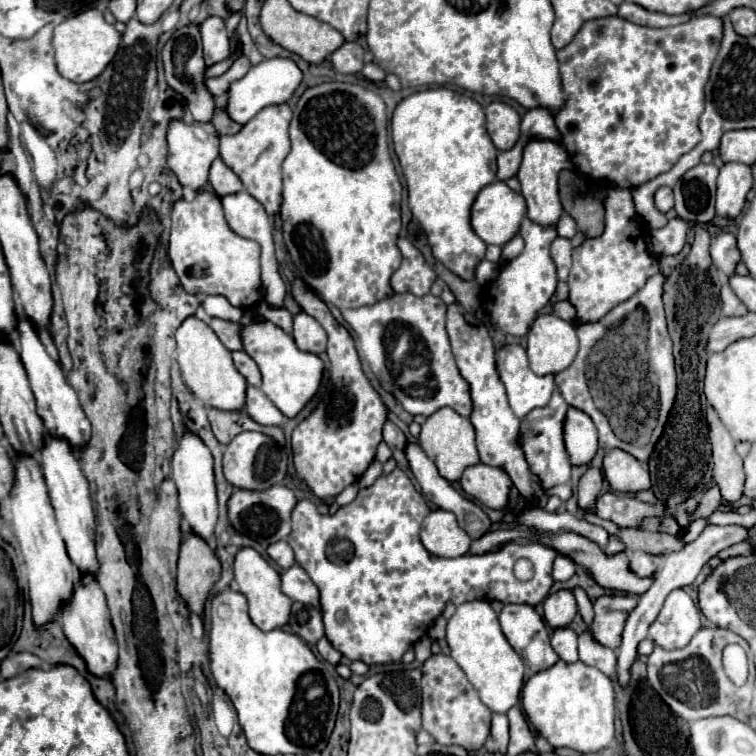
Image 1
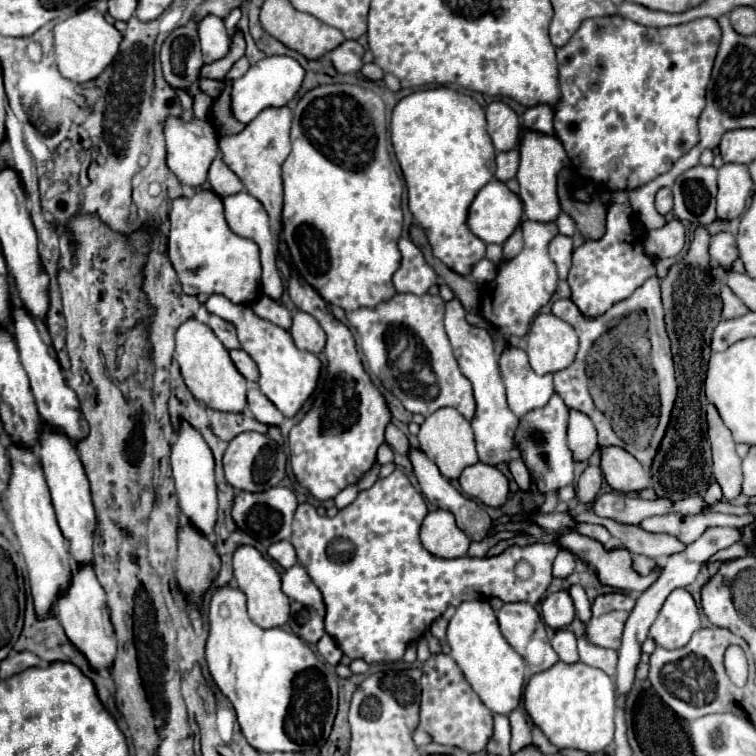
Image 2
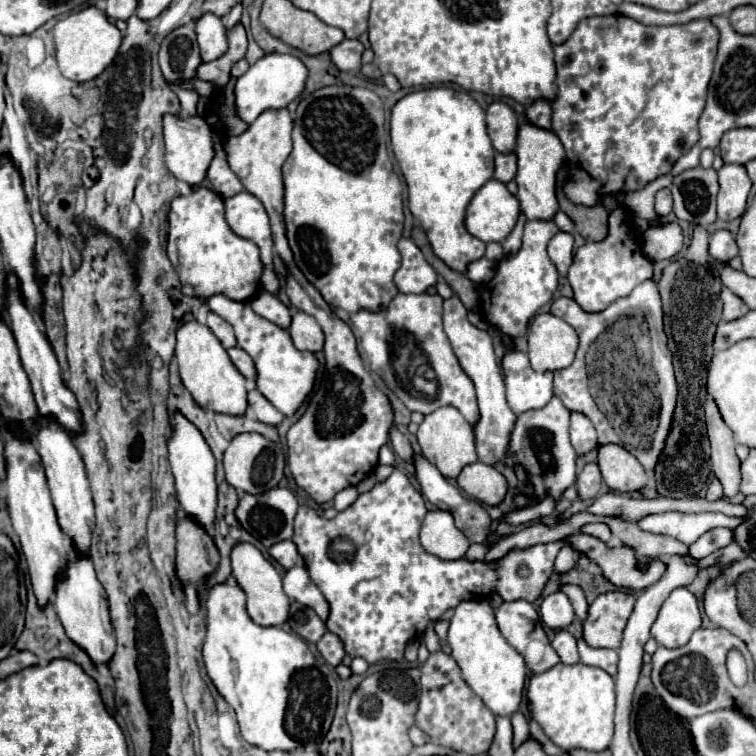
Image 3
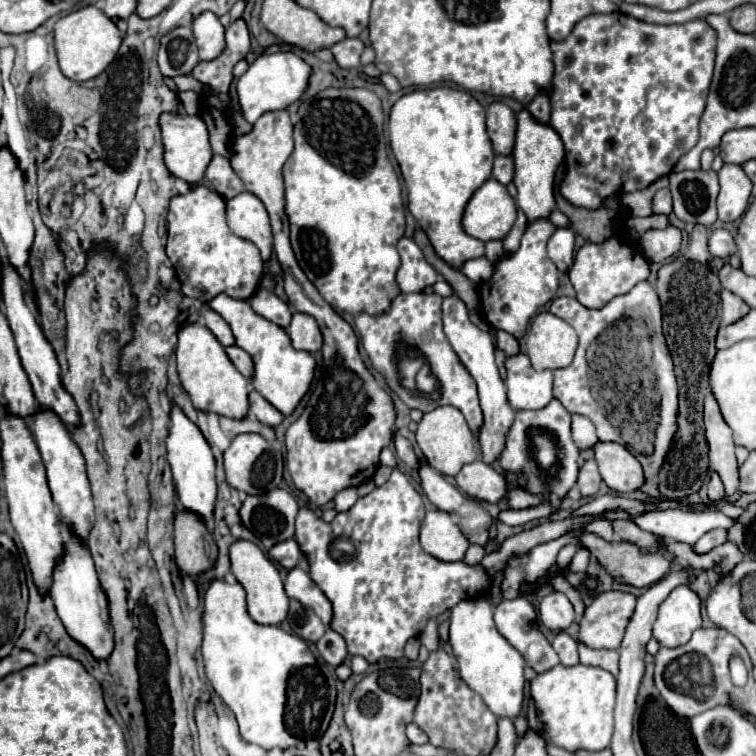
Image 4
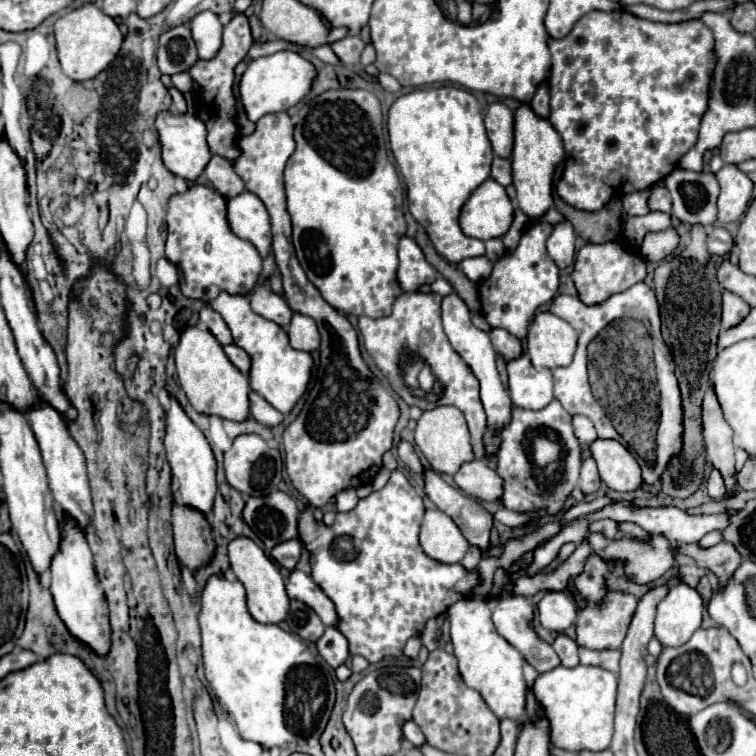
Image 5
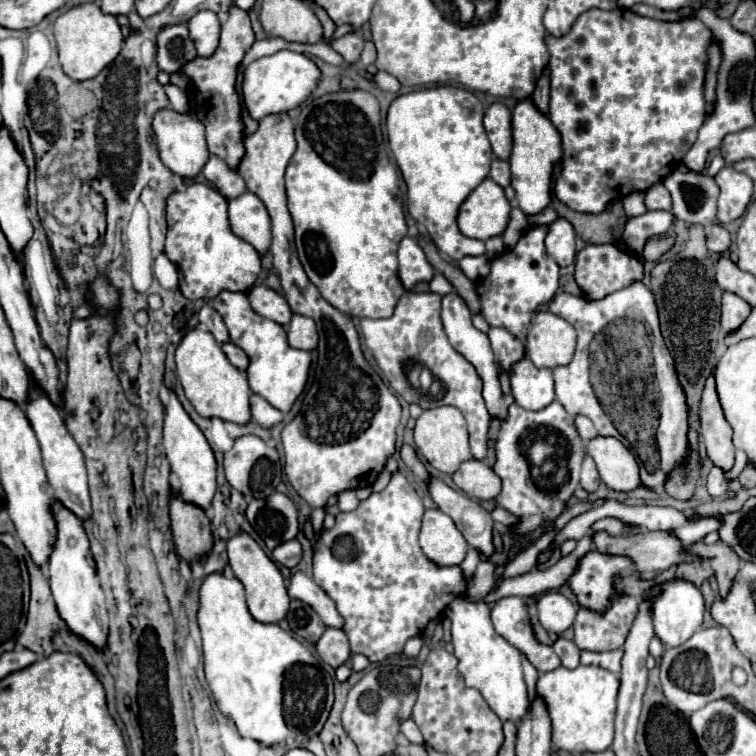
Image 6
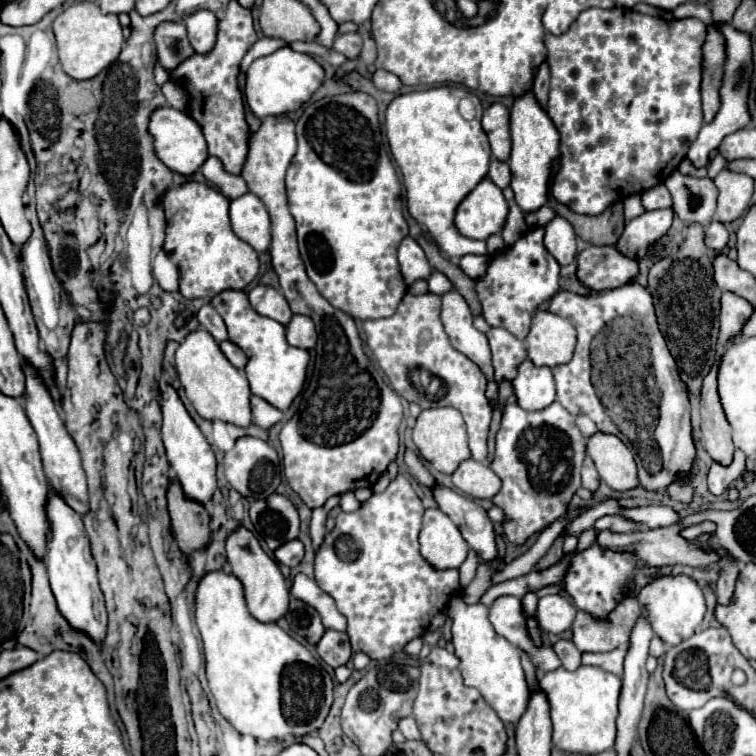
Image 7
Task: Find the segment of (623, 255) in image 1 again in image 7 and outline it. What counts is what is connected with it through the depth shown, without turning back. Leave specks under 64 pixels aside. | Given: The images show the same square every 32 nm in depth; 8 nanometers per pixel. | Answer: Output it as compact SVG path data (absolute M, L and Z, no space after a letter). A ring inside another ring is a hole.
M588 246L578 256L578 278L594 292L620 288L636 274L636 260L618 254L612 246Z

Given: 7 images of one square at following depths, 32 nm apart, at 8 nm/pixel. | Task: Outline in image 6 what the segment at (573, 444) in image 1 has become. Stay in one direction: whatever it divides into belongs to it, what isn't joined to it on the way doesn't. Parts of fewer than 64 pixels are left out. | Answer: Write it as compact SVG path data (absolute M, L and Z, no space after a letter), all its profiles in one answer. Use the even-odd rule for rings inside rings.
M576 416L576 428L578 428L582 440L586 440L586 442L598 434L594 424L592 424L592 420L588 420L586 416Z

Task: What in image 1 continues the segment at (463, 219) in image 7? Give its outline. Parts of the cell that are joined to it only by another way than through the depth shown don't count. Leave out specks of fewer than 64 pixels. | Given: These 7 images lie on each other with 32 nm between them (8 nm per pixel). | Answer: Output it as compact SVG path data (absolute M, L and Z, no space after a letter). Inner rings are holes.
M494 180L492 184L484 186L472 206L472 218L470 224L474 228L474 232L486 242L486 244L498 244L504 246L518 230L520 230L520 222L526 214L526 202L520 194L516 194L514 190L510 190L506 186L506 182Z

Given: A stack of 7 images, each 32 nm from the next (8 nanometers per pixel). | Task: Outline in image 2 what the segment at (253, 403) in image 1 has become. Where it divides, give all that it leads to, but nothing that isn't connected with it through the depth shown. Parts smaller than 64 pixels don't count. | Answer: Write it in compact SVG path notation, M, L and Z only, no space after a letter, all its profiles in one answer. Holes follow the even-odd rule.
M258 388L248 390L248 408L258 422L268 426L280 426L284 420L284 414Z

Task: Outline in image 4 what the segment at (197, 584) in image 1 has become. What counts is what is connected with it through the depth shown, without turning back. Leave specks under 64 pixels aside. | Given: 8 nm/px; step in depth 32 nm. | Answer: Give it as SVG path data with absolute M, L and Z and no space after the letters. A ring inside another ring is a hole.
M176 510L174 542L180 572L188 572L192 578L196 578L200 572L214 566L218 556L216 542L206 528L206 522L194 512Z

